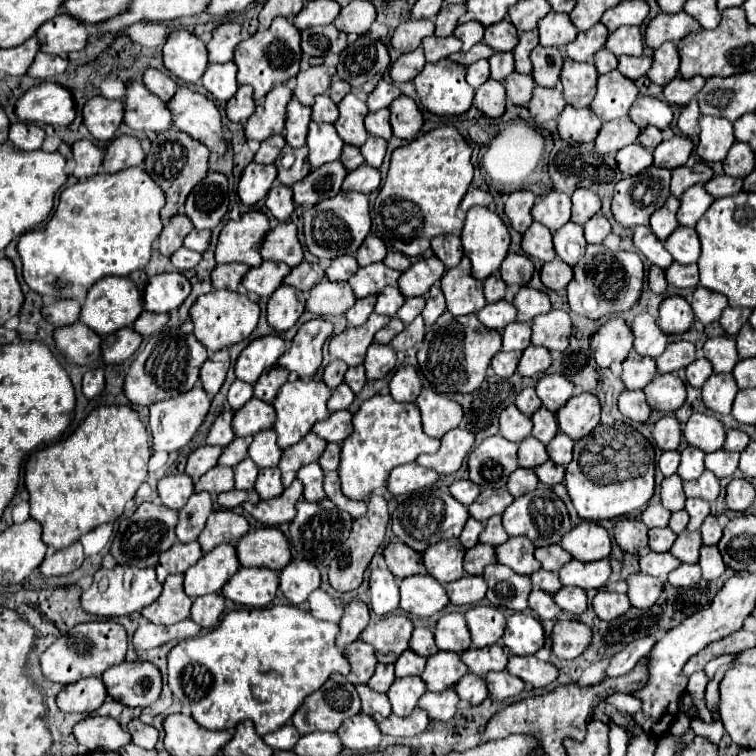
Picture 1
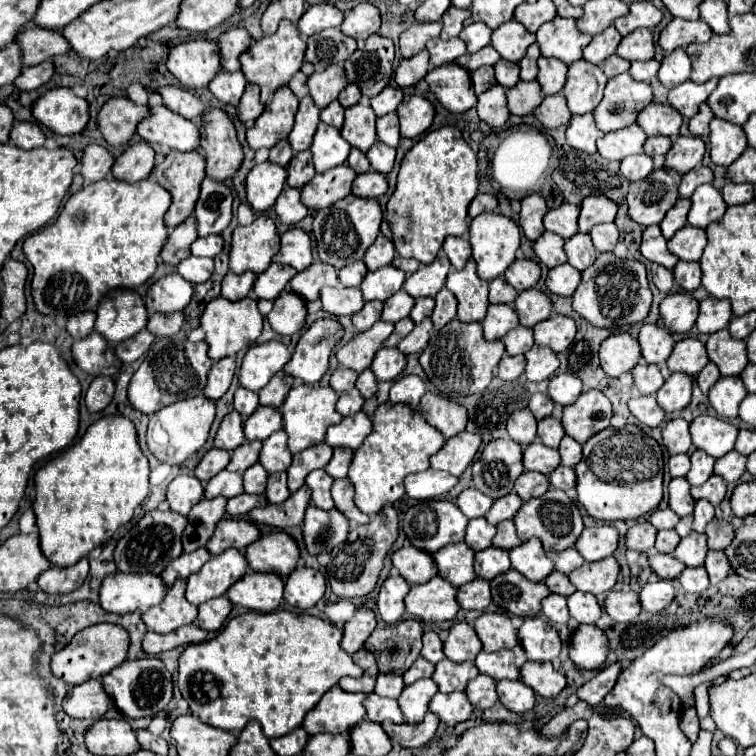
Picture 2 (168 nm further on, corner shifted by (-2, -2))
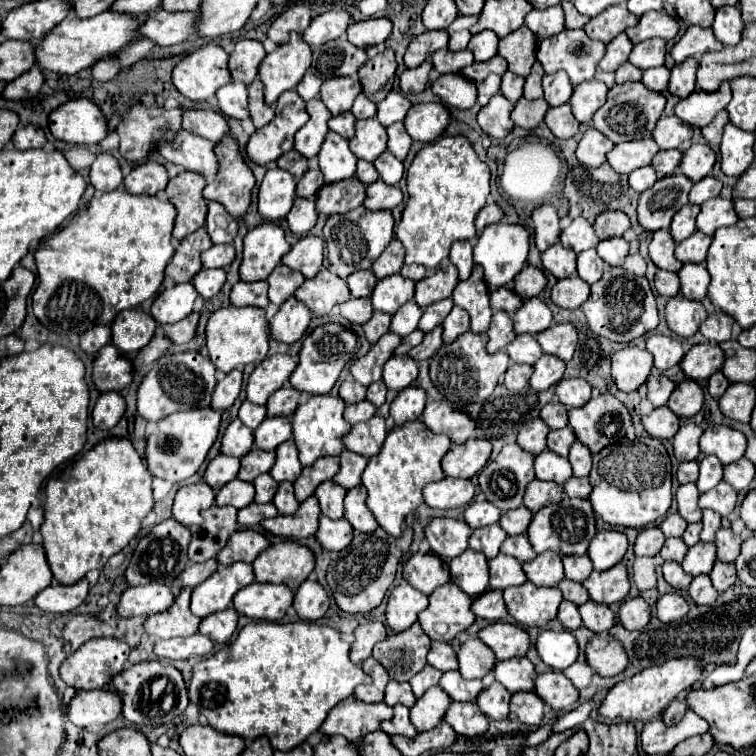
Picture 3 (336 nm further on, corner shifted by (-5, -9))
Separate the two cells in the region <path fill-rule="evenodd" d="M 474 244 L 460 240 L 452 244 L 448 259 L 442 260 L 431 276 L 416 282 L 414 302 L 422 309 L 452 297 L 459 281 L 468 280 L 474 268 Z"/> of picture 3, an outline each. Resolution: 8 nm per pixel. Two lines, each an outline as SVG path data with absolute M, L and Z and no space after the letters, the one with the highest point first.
M460 240L452 244L448 260L458 268L460 281L468 280L474 268L474 244L472 241Z
M444 259L431 276L416 282L414 302L425 309L434 302L452 297L459 281L458 268L451 260Z

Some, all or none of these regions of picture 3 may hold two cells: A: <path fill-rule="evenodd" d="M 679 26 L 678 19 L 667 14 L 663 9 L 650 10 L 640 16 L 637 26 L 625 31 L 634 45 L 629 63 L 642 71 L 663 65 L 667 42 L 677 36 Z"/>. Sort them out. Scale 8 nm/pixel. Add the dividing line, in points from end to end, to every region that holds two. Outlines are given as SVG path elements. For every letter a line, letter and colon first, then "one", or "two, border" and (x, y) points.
A: two, border (667, 41), (658, 36), (639, 41), (634, 45)

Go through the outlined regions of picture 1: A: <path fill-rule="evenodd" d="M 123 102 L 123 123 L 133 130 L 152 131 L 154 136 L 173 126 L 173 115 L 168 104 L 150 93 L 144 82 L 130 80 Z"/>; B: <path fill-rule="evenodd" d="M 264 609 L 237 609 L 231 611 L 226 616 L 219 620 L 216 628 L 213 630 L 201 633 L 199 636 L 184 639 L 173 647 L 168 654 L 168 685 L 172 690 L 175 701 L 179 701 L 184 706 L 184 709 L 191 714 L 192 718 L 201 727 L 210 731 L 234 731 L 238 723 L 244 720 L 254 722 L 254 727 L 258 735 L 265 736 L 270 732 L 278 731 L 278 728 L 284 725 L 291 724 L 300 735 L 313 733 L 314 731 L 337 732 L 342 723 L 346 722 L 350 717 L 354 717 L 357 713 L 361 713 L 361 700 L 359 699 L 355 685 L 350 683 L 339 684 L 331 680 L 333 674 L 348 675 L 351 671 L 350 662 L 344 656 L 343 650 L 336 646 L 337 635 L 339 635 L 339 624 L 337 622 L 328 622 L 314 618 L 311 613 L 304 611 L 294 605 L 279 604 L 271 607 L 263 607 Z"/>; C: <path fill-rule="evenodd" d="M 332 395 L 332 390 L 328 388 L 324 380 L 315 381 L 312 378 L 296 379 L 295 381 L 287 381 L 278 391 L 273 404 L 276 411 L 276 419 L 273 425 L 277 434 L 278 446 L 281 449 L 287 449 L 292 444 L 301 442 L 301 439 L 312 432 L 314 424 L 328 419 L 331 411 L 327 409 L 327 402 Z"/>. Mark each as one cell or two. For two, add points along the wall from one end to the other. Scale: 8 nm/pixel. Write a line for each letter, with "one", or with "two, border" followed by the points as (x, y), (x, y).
A: one
B: two, border (329, 678), (318, 690), (315, 690), (304, 700), (291, 716), (290, 722)
C: one

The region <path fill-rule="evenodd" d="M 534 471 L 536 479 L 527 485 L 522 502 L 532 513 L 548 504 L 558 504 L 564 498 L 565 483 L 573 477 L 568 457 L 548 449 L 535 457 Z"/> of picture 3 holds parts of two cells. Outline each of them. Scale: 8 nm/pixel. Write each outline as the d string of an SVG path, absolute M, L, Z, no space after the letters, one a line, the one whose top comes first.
M548 449L535 457L534 471L536 479L553 481L560 485L565 485L573 477L568 457L559 456Z
M533 479L527 485L522 505L529 508L532 513L536 513L548 504L558 504L564 495L564 485L553 481Z

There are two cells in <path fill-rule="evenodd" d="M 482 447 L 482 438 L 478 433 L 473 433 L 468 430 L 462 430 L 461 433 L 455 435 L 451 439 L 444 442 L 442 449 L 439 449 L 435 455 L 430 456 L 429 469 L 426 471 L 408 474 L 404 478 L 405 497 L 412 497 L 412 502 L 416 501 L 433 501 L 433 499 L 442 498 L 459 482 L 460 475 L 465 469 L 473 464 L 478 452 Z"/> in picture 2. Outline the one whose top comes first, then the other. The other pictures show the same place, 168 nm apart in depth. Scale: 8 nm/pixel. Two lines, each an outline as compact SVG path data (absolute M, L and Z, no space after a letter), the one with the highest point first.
M462 430L455 437L445 440L442 449L430 456L429 468L460 477L473 464L481 447L482 438L478 433Z
M429 468L404 478L405 497L412 497L412 502L433 501L442 498L458 482L459 478L451 473Z

